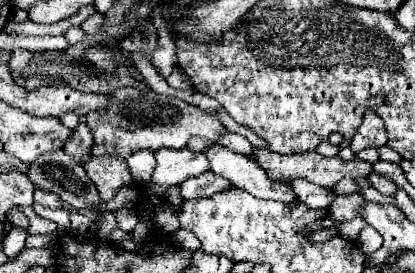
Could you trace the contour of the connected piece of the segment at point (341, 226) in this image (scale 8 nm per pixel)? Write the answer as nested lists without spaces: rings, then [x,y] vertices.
[[[354,218],[352,222],[338,222],[338,224],[336,224],[336,228],[338,228],[338,236],[340,236],[340,238],[356,240],[356,238],[358,238],[358,234],[360,234],[360,230],[364,228],[364,220]]]

